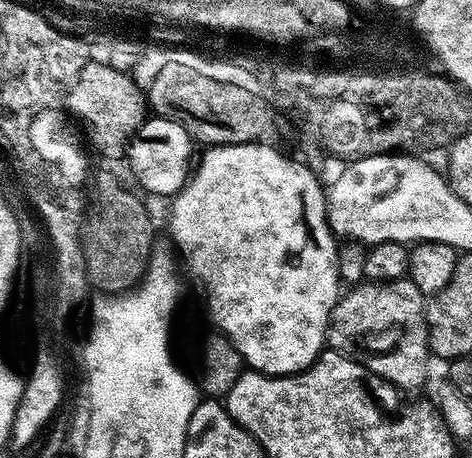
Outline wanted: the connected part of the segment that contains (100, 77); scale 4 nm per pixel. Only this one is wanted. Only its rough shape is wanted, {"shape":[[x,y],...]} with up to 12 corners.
{"shape":[[91,61],[67,106],[101,156],[126,155],[147,96],[121,68]]}

